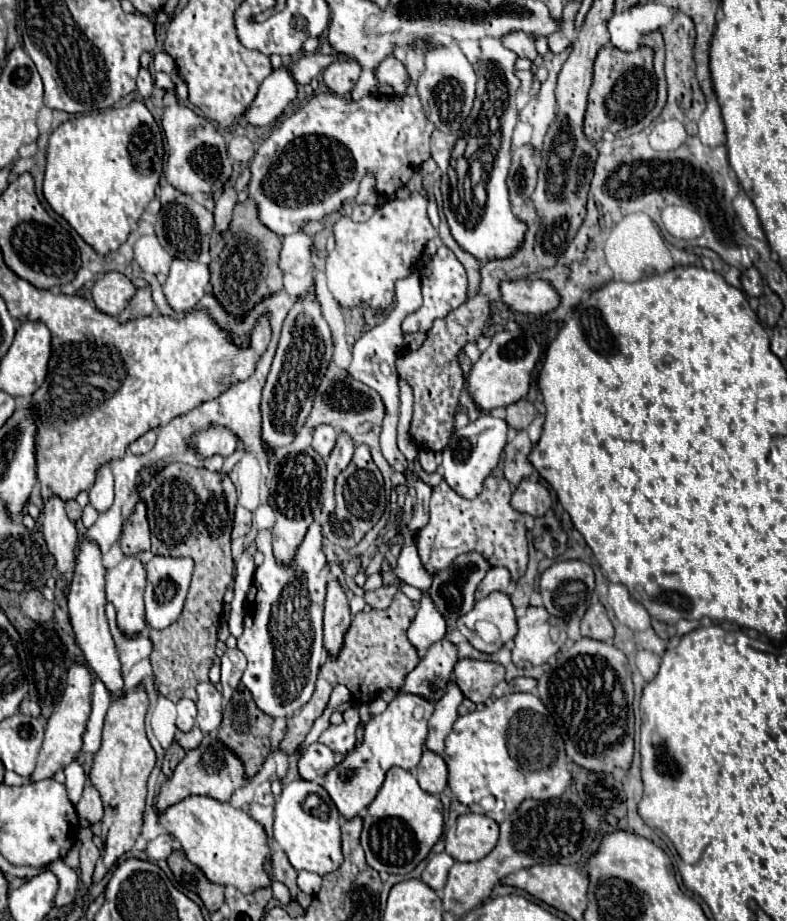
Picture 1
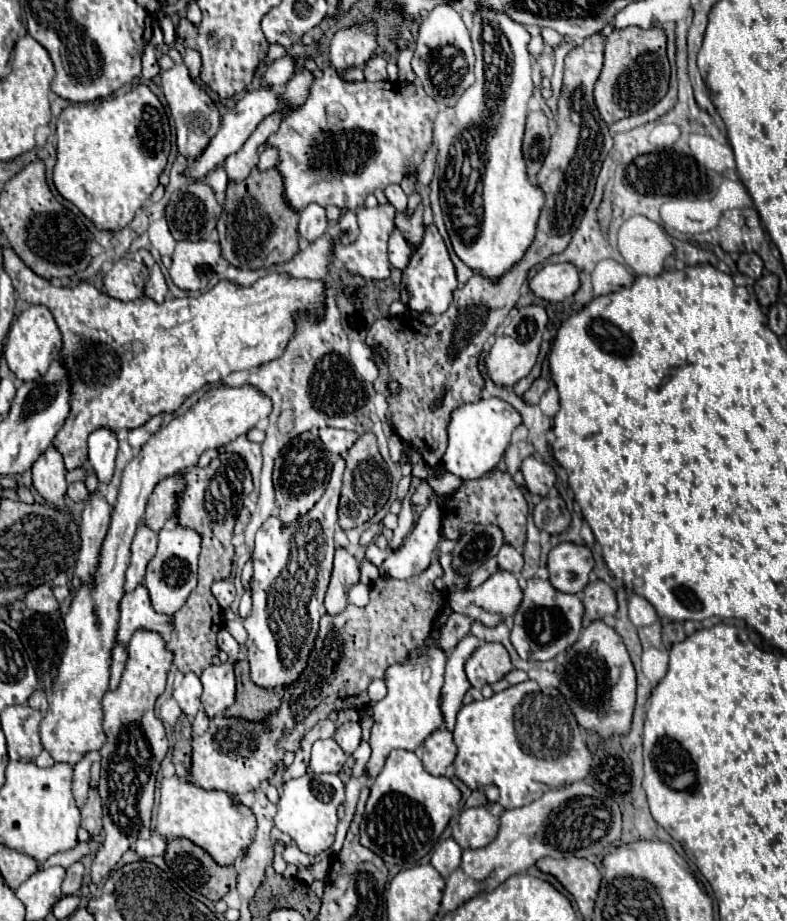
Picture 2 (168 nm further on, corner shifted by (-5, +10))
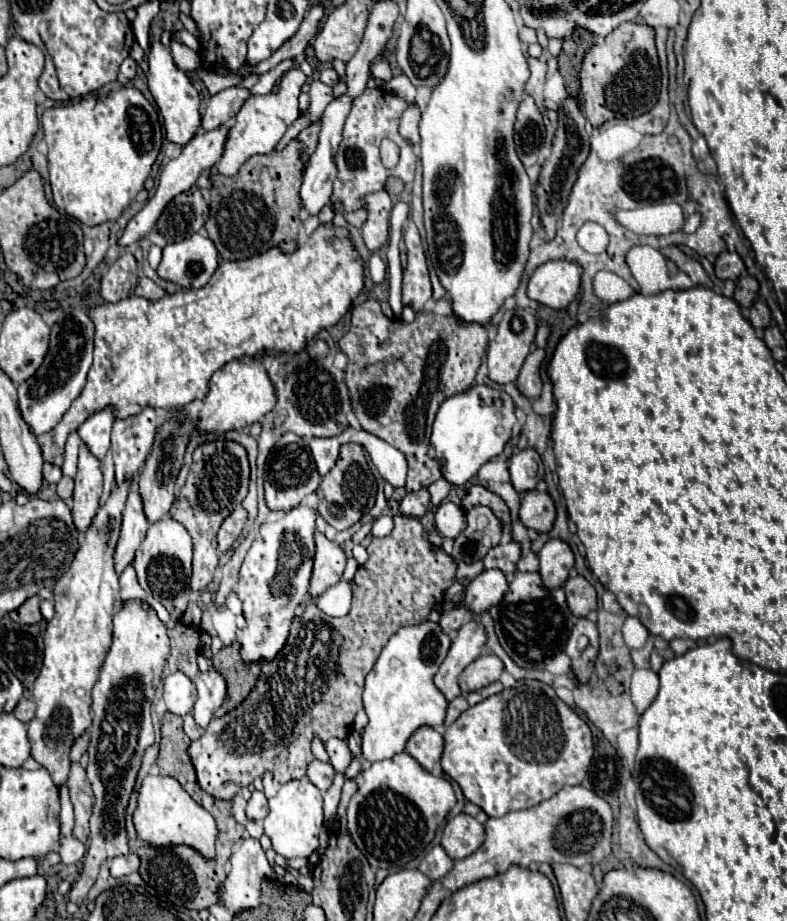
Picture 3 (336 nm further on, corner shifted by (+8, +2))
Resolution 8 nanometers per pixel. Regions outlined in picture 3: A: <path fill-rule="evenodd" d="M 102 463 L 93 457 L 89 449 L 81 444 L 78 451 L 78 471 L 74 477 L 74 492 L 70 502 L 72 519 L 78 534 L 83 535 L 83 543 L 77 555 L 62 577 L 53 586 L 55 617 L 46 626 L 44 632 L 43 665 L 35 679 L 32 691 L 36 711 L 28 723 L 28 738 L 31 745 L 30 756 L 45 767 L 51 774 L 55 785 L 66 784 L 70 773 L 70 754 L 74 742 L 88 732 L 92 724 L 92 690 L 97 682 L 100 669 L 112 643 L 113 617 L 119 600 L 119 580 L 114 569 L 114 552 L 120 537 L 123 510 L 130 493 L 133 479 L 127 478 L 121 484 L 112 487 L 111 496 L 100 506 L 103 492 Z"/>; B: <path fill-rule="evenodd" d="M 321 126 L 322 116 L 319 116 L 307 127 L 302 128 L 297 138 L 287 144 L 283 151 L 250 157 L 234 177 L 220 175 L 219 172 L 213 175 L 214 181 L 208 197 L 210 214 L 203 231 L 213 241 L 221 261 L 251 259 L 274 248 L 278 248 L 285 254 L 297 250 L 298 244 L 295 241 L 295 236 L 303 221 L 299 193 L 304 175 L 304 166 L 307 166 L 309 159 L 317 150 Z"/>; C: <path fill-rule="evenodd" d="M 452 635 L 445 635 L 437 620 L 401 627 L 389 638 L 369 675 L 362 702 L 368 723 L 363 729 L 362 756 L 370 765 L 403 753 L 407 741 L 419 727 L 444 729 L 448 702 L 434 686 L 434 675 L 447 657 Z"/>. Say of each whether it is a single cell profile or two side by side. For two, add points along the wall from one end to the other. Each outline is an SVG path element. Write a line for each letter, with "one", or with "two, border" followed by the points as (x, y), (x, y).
A: two, border (100, 506), (92, 520), (85, 533)
B: two, border (295, 140), (300, 144), (298, 157), (304, 165)
C: one

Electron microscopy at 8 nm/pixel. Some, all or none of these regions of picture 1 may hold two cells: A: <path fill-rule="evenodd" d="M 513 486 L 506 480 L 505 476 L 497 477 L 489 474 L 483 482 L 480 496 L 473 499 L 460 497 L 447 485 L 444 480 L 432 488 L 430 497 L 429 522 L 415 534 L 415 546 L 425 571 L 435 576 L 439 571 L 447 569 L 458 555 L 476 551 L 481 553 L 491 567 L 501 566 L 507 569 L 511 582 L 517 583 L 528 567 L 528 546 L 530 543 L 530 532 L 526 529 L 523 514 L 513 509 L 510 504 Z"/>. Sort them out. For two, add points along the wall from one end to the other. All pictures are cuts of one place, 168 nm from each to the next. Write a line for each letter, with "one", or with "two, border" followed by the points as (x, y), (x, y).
A: one

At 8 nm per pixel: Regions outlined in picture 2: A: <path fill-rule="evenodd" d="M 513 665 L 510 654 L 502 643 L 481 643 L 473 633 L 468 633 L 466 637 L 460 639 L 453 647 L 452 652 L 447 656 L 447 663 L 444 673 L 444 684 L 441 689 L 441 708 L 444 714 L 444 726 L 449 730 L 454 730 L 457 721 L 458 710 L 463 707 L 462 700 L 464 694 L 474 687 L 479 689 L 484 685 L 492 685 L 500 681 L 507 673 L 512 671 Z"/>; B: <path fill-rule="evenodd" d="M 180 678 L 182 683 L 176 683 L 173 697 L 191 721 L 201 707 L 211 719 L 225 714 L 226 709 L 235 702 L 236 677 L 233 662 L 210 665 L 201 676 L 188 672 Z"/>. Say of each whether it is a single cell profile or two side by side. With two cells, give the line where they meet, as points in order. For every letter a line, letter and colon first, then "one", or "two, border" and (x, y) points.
A: two, border (481, 643), (469, 655), (464, 664), (464, 672), (472, 686)
B: two, border (200, 676), (199, 679), (202, 686), (200, 704), (202, 706)

